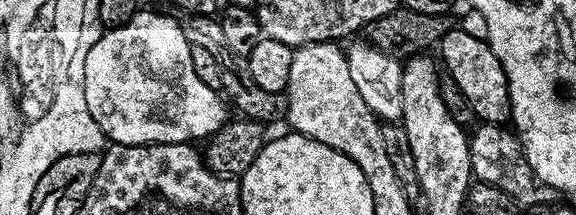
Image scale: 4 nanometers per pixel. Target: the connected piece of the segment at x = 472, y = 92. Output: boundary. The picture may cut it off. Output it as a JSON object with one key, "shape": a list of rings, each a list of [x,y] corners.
{"shape":[[[460,28],[448,30],[441,38],[439,51],[440,61],[445,61],[447,74],[459,84],[459,89],[467,98],[468,104],[474,109],[476,117],[485,124],[505,124],[510,121],[509,85],[507,76],[495,56],[491,52],[488,41],[484,38],[467,36]]]}

